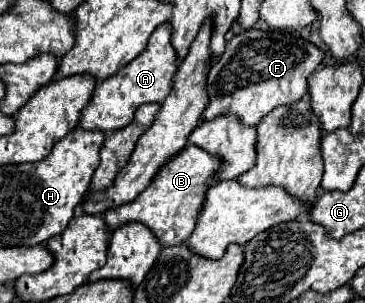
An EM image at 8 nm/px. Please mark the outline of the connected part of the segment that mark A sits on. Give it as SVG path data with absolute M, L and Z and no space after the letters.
M165 22L159 28L155 28L155 32L149 38L147 48L137 58L133 58L115 76L99 82L89 104L83 108L79 128L115 132L131 124L133 114L141 104L161 104L171 90L171 78L179 66L169 38L171 38L171 28Z

